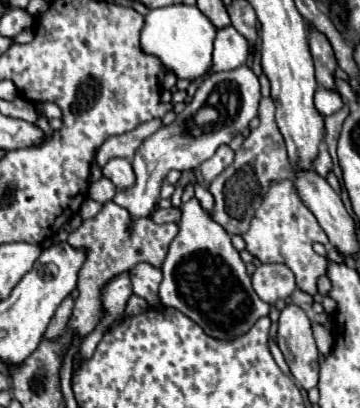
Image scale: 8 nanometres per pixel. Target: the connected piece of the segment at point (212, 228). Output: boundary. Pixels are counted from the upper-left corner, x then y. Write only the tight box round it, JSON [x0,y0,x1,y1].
[159,197,271,339]

